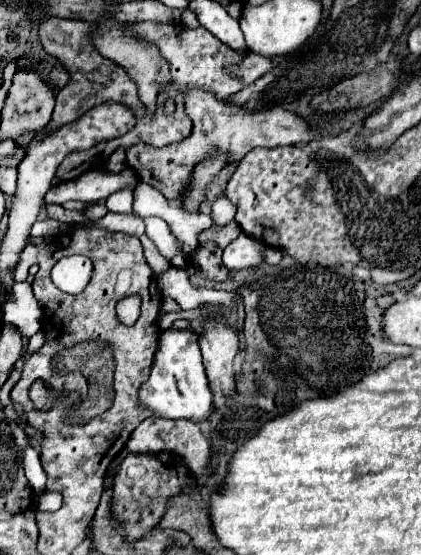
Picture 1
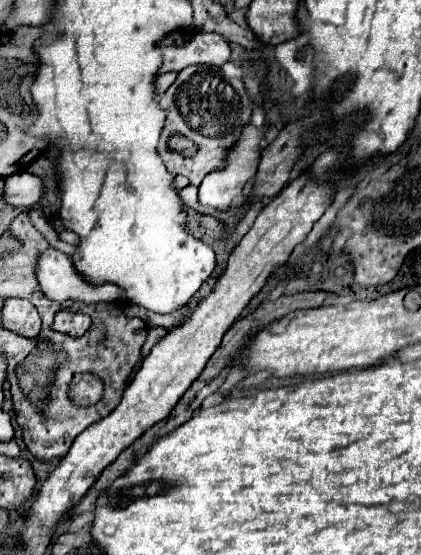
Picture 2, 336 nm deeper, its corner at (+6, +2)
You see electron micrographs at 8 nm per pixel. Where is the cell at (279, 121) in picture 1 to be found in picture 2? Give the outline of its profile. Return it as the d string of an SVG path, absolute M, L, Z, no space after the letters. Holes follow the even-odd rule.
M194 65L182 69L176 81L170 85L170 89L162 95L160 107L166 111L166 125L160 133L160 143L158 143L160 157L164 165L172 169L172 173L188 177L190 185L196 187L206 177L206 173L224 165L224 151L238 141L242 127L248 123L250 117L250 101L242 79L226 77L222 69L210 65ZM174 131L180 131L188 139L196 141L198 145L196 157L180 157L168 151L166 141L168 135L172 135Z

